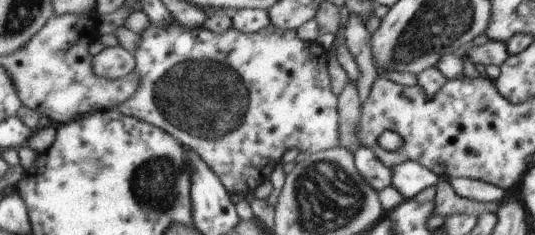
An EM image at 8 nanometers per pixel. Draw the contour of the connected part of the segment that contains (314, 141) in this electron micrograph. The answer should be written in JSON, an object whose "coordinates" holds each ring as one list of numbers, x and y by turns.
{"coordinates":[[178,21,171,22,167,26,161,24,149,23,147,30,143,30,139,34,141,42,138,49,135,48,133,56,135,57,136,67,132,70,135,76,139,78,139,88,137,92,123,104,119,104,118,111,125,116,144,120,147,124,153,124,161,130,165,130,167,134,171,134,173,138,177,138,185,148,197,153,203,162,215,173,215,176,221,180,221,184,232,194,243,194,245,197,253,194,255,188,259,184,263,184,269,174,273,172,273,168,277,166,277,162,281,160,279,156,283,156,287,150,297,148,301,152,321,152,321,150,329,150,329,148,339,147,339,112,338,98,331,92,331,80,327,74,327,54,325,50,319,46,319,43,303,42,297,31,281,30,277,26,269,25,259,32,249,33,241,32,235,28,229,29,223,34,211,32,205,27,185,28]]}

